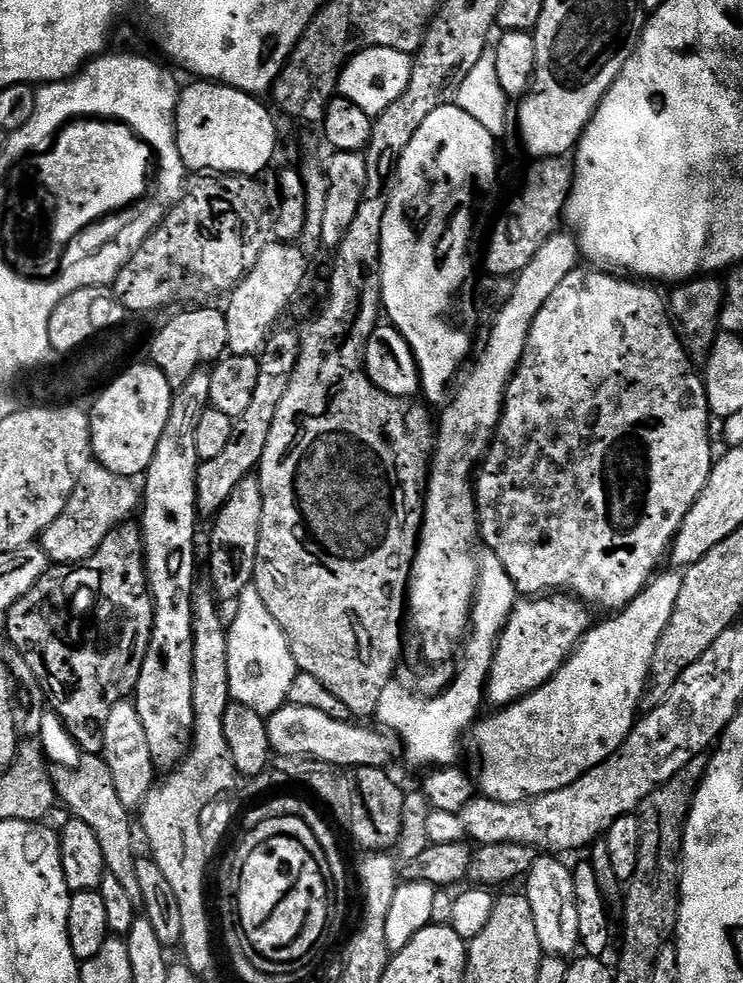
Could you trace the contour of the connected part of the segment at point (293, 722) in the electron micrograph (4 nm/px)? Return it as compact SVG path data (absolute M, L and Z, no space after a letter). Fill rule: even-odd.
M287 703L267 717L267 722L270 746L277 757L321 760L341 770L384 768L398 756L402 748L401 741L387 731L375 727L363 728L360 722L332 720L330 714L310 710L310 706Z

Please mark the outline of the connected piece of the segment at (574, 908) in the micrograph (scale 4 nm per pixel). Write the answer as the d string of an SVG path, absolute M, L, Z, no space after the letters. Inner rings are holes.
M552 854L537 855L534 866L529 870L526 895L530 910L534 910L534 926L538 926L538 942L550 956L571 957L572 951L580 948L578 934L578 906L574 898L573 869L563 864L563 859Z

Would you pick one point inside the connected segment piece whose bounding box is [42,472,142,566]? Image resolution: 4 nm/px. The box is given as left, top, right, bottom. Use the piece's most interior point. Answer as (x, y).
(97, 505)

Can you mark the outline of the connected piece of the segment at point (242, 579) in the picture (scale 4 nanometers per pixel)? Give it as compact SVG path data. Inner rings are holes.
M251 475L237 485L228 501L222 505L211 521L212 537L208 540L208 552L216 556L217 562L220 563L216 572L221 576L220 588L224 592L239 593L251 581L252 567L256 561L261 514L260 483L255 475Z

